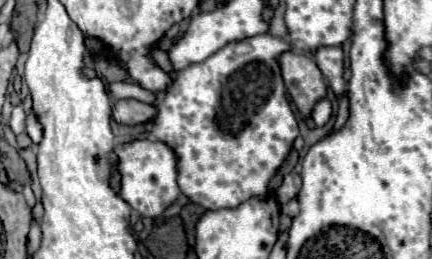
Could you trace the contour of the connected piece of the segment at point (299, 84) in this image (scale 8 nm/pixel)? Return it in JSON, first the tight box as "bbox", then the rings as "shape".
{"bbox":[278,50,326,116],"shape":[[[292,50],[278,56],[284,86],[290,92],[292,102],[302,116],[308,116],[314,104],[326,96],[326,84],[320,68],[308,54],[296,54]]]}

